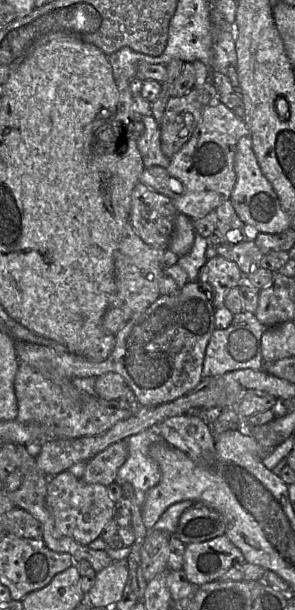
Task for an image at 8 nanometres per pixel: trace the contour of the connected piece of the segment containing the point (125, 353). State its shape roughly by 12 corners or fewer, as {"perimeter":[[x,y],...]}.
{"perimeter":[[199,281],[160,295],[95,362],[54,352],[63,376],[121,375],[143,407],[203,380],[215,309]]}

